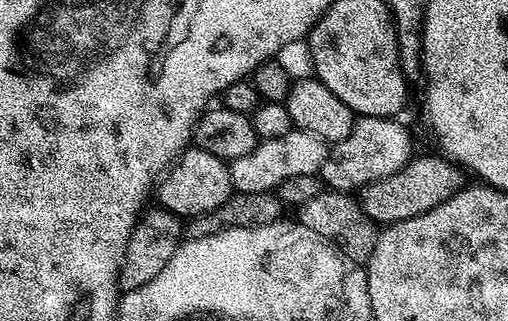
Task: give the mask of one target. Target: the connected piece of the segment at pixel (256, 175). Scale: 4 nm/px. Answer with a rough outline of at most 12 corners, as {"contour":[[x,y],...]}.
{"contour":[[293,129],[231,160],[236,193],[316,175],[329,144]]}

